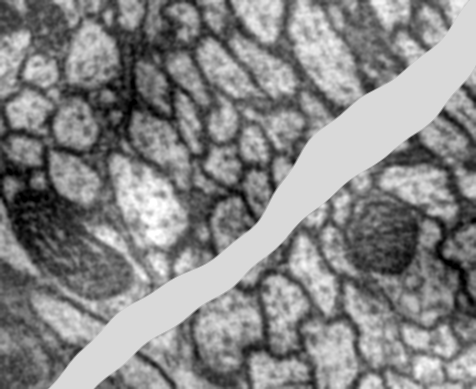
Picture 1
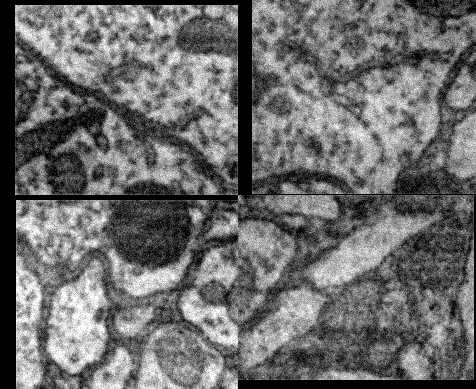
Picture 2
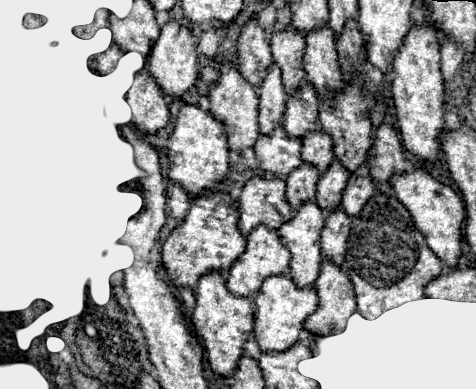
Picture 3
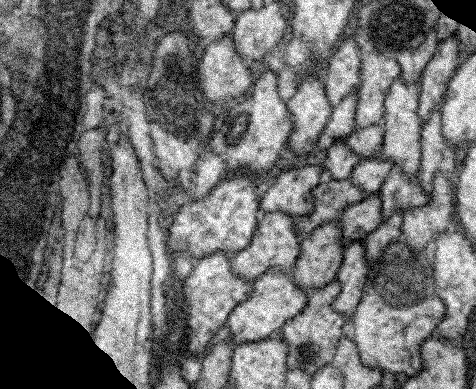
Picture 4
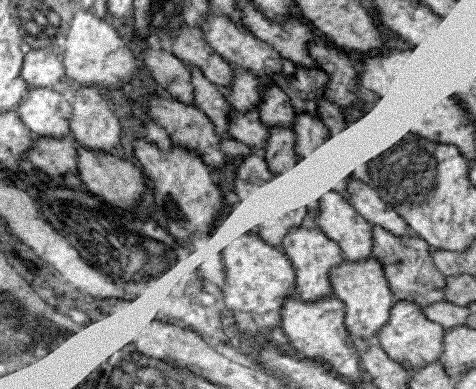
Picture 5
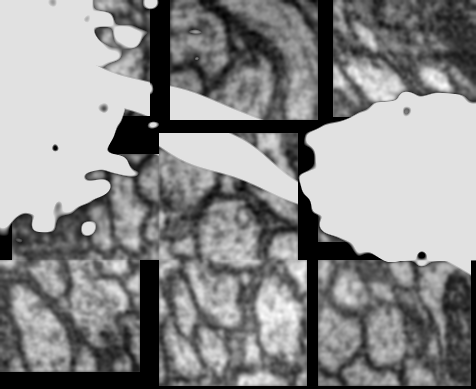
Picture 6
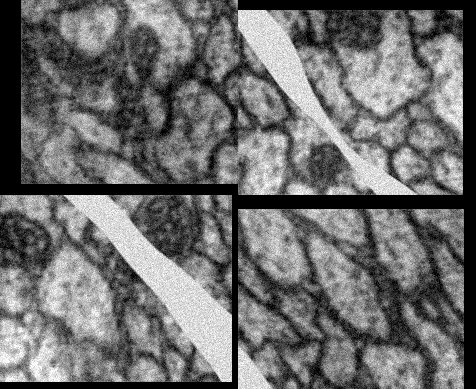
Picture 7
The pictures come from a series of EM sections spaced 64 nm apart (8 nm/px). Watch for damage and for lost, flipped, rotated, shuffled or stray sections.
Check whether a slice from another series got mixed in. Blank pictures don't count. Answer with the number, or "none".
2

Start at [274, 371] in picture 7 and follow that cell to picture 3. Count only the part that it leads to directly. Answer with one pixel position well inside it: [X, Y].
[318, 146]

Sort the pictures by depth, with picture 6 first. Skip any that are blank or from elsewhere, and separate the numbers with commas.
6, 3, 1, 5, 4, 7

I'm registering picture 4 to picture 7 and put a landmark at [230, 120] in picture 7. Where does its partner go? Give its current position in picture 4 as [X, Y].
[240, 249]

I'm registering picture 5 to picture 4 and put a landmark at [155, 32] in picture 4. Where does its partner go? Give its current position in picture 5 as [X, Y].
[46, 222]

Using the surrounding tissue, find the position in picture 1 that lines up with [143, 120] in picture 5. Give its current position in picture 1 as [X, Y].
[124, 138]

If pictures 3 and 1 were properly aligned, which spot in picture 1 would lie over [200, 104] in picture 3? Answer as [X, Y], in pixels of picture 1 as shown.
[118, 144]

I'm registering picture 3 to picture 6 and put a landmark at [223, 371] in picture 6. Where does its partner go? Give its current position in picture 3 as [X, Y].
[246, 19]

